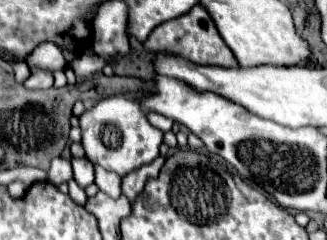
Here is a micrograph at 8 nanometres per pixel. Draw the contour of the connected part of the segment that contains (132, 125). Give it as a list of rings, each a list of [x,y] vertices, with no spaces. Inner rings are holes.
[[[112,95],[96,101],[80,115],[80,127],[86,155],[94,163],[102,165],[108,171],[116,171],[122,177],[146,163],[152,163],[158,157],[162,131],[152,127],[140,105],[124,95]]]

